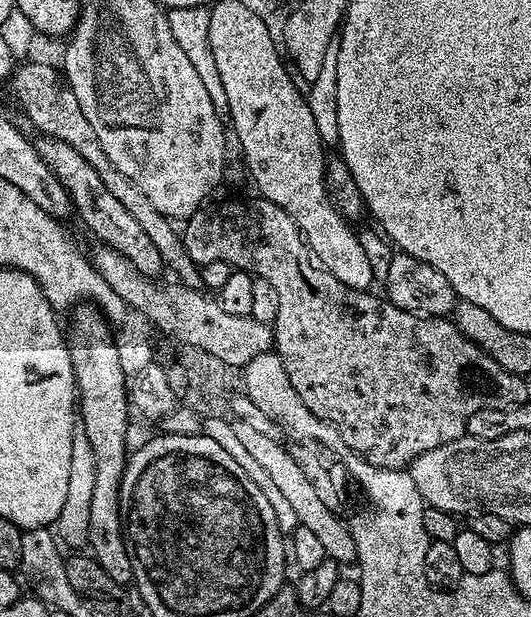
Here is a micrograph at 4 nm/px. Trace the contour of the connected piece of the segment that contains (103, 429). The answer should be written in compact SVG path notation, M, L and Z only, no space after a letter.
M85 303L74 308L73 321L77 330L71 333L69 354L73 360L73 374L77 380L77 395L79 398L79 417L85 420L83 432L91 447L95 451L95 491L91 495L91 527L89 528L89 544L92 556L115 579L115 583L128 586L133 581L133 559L129 555L129 543L125 540L125 527L121 520L121 480L125 474L127 448L125 436L128 429L128 417L131 410L129 404L129 390L127 376L120 362L120 351L109 338L109 329L101 322L101 317L92 309L92 304Z

